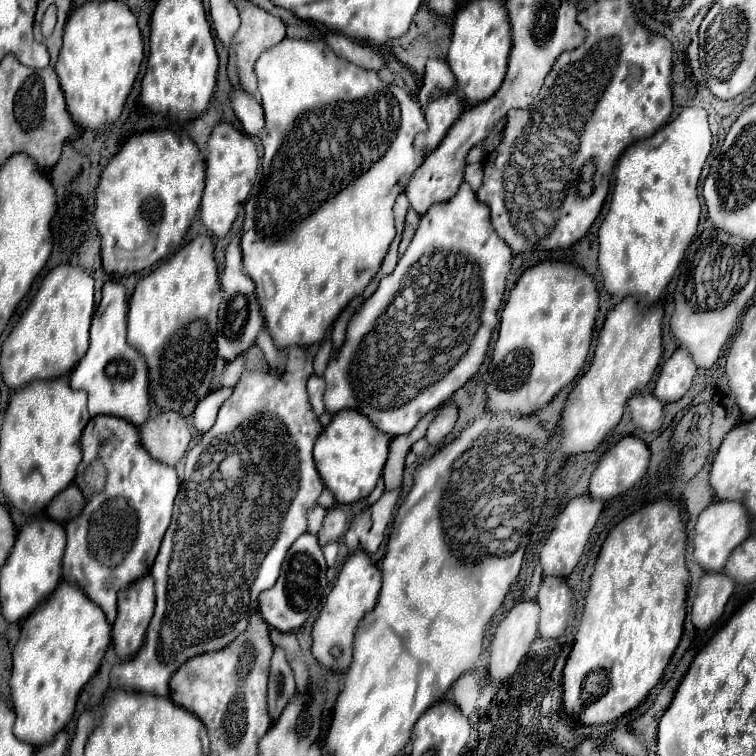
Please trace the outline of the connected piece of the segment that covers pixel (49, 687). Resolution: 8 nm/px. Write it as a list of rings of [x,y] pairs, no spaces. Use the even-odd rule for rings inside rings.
[[[61,582],[59,588],[23,622],[21,638],[13,648],[11,698],[17,714],[15,738],[43,746],[49,744],[73,716],[79,692],[95,676],[111,642],[111,628],[103,610],[93,604],[77,584]]]

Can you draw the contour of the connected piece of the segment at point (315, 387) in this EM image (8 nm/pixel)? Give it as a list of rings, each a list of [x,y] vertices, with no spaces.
[[[311,376],[307,382],[307,394],[309,394],[309,402],[313,406],[315,416],[319,416],[325,406],[323,406],[323,394],[325,394],[325,382],[319,376]]]

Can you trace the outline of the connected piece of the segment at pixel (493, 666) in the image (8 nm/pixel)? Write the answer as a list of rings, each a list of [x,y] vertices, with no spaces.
[[[535,600],[517,602],[503,618],[491,640],[489,674],[493,680],[505,680],[517,670],[521,658],[537,638],[537,622],[539,606]]]

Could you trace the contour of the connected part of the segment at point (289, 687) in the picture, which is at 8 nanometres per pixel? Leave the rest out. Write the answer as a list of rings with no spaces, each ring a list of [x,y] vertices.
[[[275,648],[271,658],[271,672],[269,672],[269,690],[267,690],[267,708],[271,720],[277,720],[291,696],[295,694],[295,680],[293,672],[285,660],[285,652]]]

